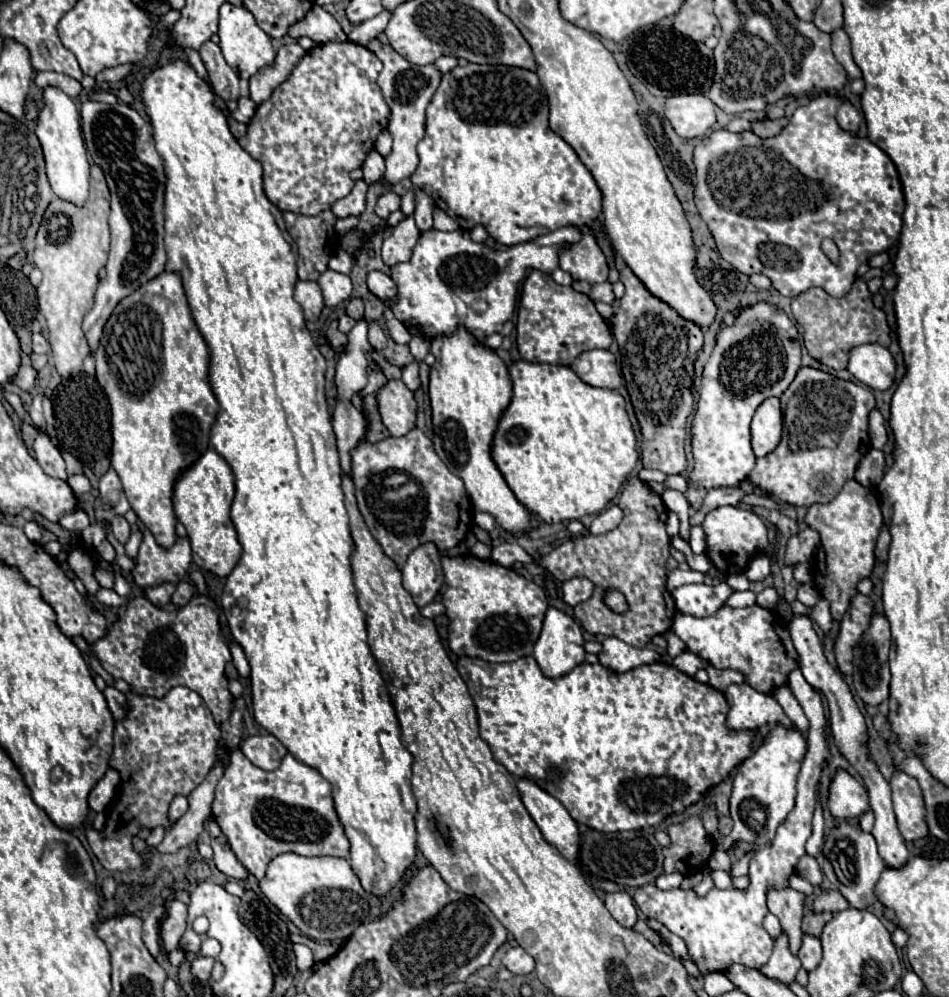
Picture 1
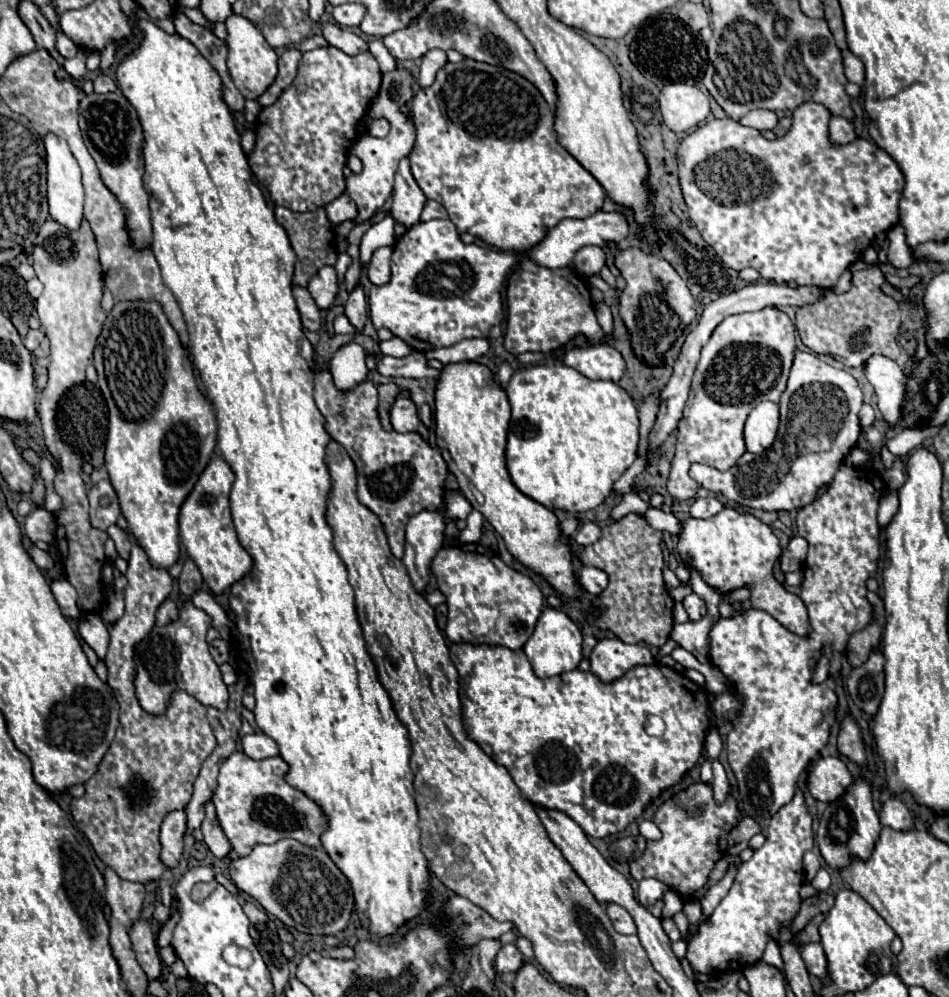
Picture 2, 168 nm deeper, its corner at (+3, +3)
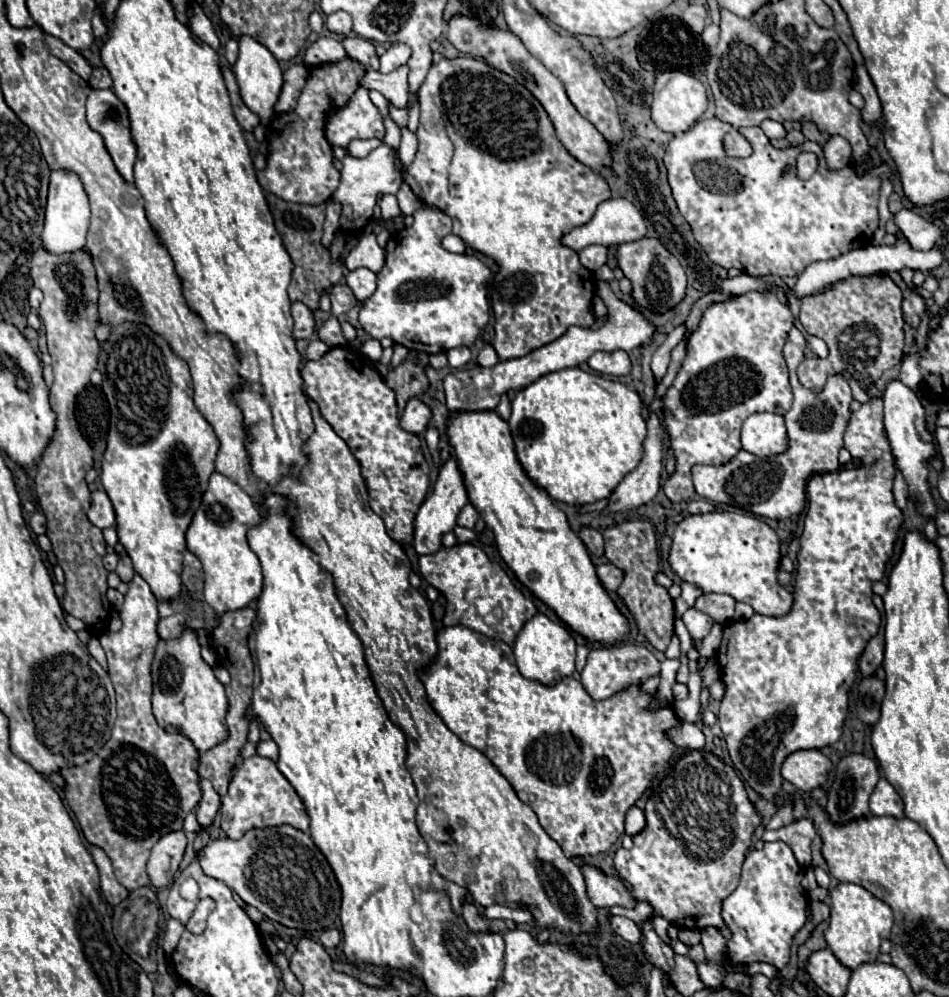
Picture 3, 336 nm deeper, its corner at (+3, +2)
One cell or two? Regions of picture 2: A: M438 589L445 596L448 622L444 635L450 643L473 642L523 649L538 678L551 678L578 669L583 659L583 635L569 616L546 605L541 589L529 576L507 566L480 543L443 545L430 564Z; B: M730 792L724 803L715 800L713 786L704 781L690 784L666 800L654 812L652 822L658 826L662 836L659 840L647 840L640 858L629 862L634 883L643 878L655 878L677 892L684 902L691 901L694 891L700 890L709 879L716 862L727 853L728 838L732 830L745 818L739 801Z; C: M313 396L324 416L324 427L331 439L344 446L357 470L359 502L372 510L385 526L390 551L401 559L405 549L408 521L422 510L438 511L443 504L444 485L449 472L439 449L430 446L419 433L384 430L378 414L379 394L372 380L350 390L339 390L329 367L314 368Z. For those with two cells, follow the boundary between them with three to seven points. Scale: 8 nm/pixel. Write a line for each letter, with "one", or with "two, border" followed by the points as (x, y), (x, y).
A: two, border (546, 605), (539, 614), (533, 631), (523, 644), (523, 648)
B: one
C: one

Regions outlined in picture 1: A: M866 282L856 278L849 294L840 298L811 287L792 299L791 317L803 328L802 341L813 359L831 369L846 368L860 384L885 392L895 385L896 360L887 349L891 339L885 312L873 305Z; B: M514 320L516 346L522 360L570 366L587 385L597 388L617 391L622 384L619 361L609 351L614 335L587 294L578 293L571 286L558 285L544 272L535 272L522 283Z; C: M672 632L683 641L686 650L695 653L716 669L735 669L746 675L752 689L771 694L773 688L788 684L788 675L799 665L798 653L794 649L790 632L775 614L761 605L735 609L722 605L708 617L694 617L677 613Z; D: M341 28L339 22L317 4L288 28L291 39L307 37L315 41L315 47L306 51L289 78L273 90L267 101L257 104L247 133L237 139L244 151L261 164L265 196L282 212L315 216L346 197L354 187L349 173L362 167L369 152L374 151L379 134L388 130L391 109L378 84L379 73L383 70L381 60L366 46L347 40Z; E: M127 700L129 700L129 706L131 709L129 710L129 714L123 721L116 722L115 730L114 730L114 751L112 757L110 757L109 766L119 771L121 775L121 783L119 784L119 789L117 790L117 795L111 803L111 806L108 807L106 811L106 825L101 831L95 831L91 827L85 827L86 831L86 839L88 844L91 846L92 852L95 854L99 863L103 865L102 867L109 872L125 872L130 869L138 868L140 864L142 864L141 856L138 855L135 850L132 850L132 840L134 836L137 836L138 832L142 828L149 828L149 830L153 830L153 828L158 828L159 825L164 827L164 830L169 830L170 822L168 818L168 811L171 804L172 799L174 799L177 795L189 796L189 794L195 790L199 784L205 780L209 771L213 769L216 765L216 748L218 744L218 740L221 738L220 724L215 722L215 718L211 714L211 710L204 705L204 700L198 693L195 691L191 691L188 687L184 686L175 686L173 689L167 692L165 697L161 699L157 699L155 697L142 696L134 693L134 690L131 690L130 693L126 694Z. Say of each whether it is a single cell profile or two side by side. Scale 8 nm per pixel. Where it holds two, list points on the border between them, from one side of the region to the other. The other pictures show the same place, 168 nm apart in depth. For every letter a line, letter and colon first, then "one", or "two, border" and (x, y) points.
A: two, border (886, 348), (878, 342), (857, 344), (847, 352), (846, 367)
B: two, border (608, 350), (604, 348), (585, 350), (570, 365)
C: one
D: two, border (348, 40), (329, 40), (316, 44)
E: one

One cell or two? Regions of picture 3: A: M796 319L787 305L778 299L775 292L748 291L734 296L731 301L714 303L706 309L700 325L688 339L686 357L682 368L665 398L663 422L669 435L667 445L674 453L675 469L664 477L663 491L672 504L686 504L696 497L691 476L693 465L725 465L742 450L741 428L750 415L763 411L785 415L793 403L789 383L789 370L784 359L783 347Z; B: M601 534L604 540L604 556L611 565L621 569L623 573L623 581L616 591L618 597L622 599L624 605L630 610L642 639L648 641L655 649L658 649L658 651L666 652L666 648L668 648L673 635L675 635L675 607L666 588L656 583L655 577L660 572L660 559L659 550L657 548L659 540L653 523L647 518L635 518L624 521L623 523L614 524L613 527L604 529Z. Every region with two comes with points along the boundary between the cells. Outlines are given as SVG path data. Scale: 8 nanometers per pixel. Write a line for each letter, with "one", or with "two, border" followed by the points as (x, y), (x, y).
A: one
B: one

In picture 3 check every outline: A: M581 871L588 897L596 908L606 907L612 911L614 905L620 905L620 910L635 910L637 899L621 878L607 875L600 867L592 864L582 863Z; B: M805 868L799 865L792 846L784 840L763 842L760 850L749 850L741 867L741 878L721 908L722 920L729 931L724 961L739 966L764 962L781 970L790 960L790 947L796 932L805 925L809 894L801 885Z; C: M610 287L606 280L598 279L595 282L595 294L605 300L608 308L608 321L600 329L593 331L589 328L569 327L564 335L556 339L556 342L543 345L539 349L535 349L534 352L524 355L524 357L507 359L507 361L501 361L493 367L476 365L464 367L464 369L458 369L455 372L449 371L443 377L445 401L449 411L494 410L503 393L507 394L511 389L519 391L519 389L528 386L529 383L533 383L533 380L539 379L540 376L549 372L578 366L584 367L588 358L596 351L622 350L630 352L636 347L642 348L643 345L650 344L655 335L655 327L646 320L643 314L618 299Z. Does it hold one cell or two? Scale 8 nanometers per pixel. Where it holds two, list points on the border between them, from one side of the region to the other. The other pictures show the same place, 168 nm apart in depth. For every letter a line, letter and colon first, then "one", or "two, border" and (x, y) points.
A: one
B: one
C: one

